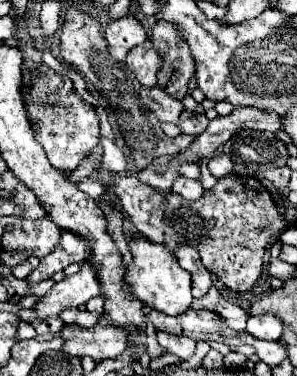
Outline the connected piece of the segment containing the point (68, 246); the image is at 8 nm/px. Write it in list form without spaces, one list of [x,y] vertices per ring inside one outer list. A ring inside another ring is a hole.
[[[62,229],[60,243],[54,247],[54,251],[50,255],[40,259],[40,265],[28,275],[28,281],[30,283],[44,281],[44,279],[52,277],[54,273],[62,271],[64,267],[68,267],[70,263],[82,263],[84,257],[90,253],[92,253],[92,247],[84,237]]]

